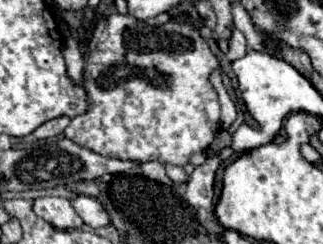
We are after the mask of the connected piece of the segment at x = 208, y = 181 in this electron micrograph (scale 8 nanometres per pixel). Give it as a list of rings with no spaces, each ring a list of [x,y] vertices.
[[[207,157],[207,161],[199,167],[195,167],[195,171],[189,177],[187,183],[187,191],[185,191],[185,199],[191,207],[205,207],[207,211],[215,209],[213,197],[213,183],[215,183],[215,171],[219,167],[219,157]]]

